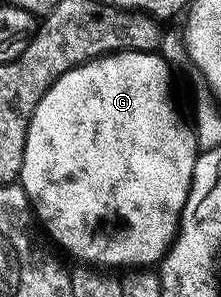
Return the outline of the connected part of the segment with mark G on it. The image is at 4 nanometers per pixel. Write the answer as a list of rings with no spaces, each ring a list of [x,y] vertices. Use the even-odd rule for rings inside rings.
[[[124,50],[121,54],[105,54],[102,58],[95,58],[92,62],[58,76],[58,80],[54,80],[46,96],[38,100],[38,108],[34,108],[30,128],[26,132],[24,159],[18,182],[23,186],[28,201],[32,203],[34,217],[42,227],[43,233],[49,239],[52,237],[70,257],[77,258],[80,261],[77,263],[87,264],[92,268],[100,268],[96,266],[152,268],[164,261],[164,255],[176,239],[176,234],[180,230],[180,217],[186,208],[186,200],[192,187],[198,147],[193,127],[188,122],[187,126],[183,116],[176,111],[176,102],[172,99],[171,73],[173,71],[170,66],[156,52],[147,54]]]

